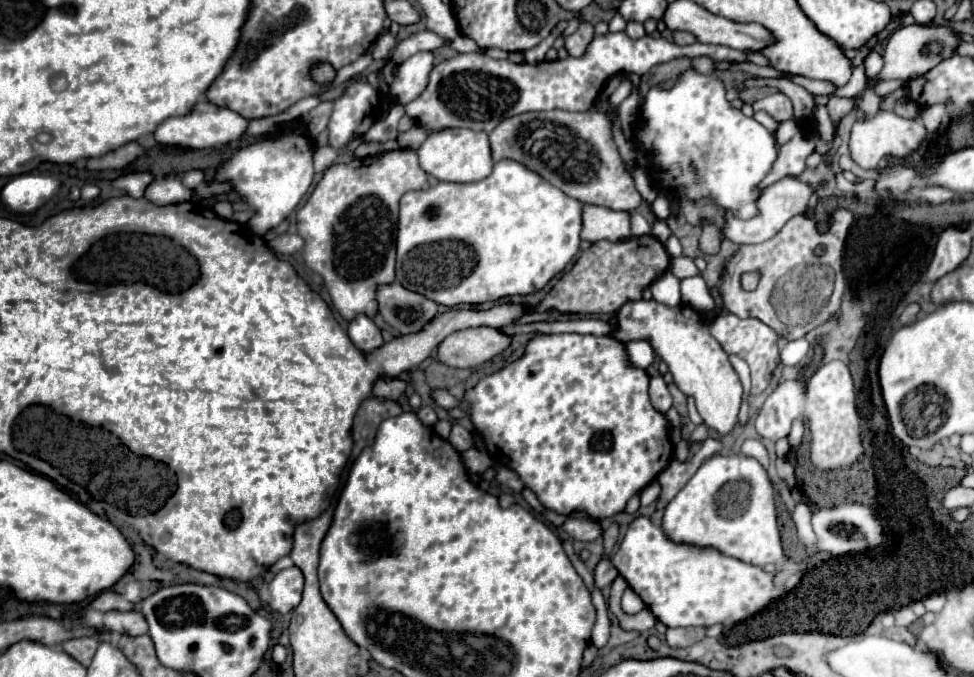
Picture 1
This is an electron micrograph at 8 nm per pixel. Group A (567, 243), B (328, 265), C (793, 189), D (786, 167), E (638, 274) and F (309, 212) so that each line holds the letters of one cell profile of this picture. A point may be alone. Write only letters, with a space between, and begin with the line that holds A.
A
B F
C
D
E

